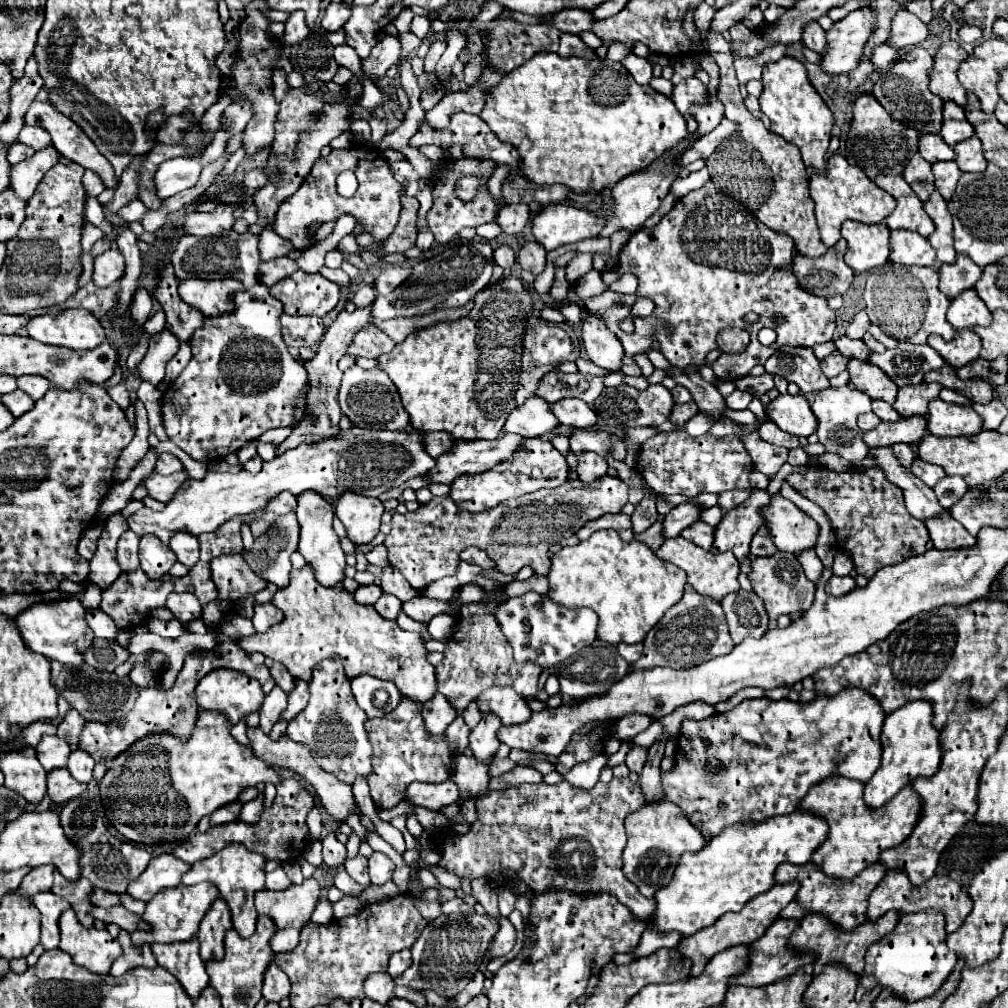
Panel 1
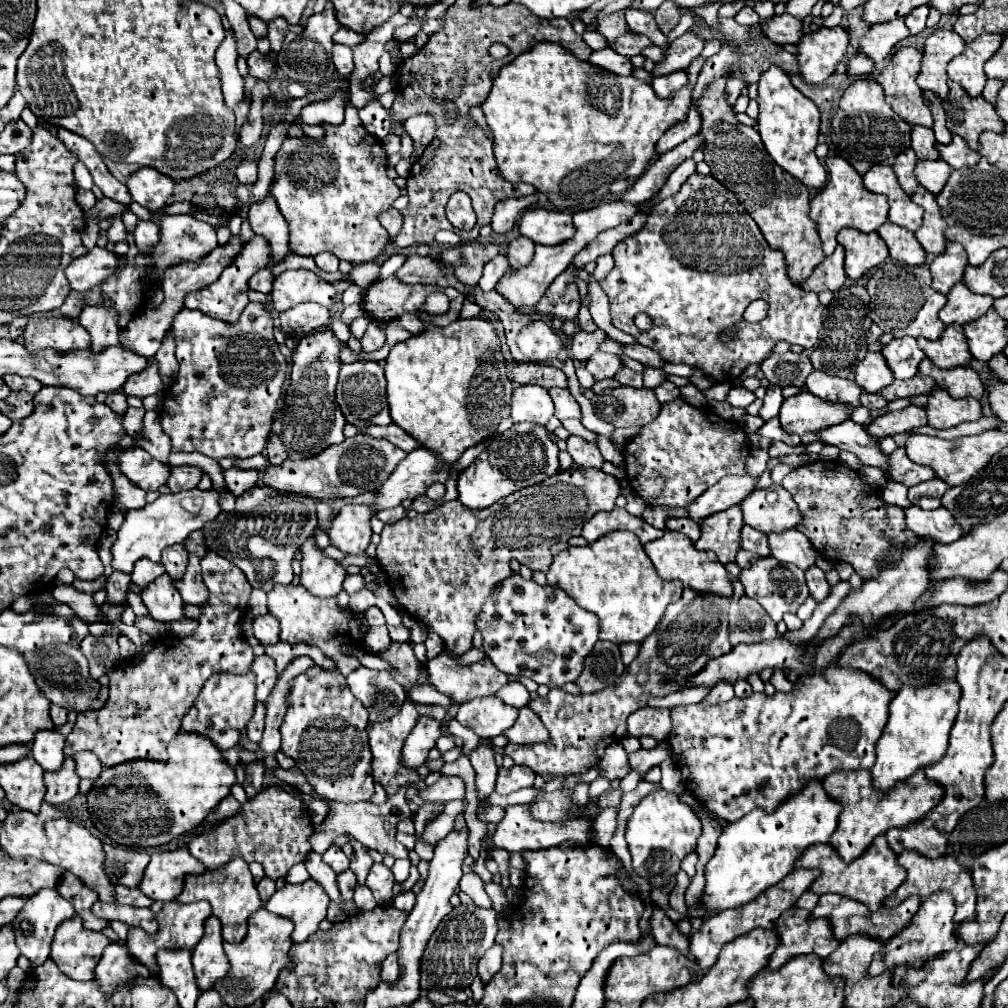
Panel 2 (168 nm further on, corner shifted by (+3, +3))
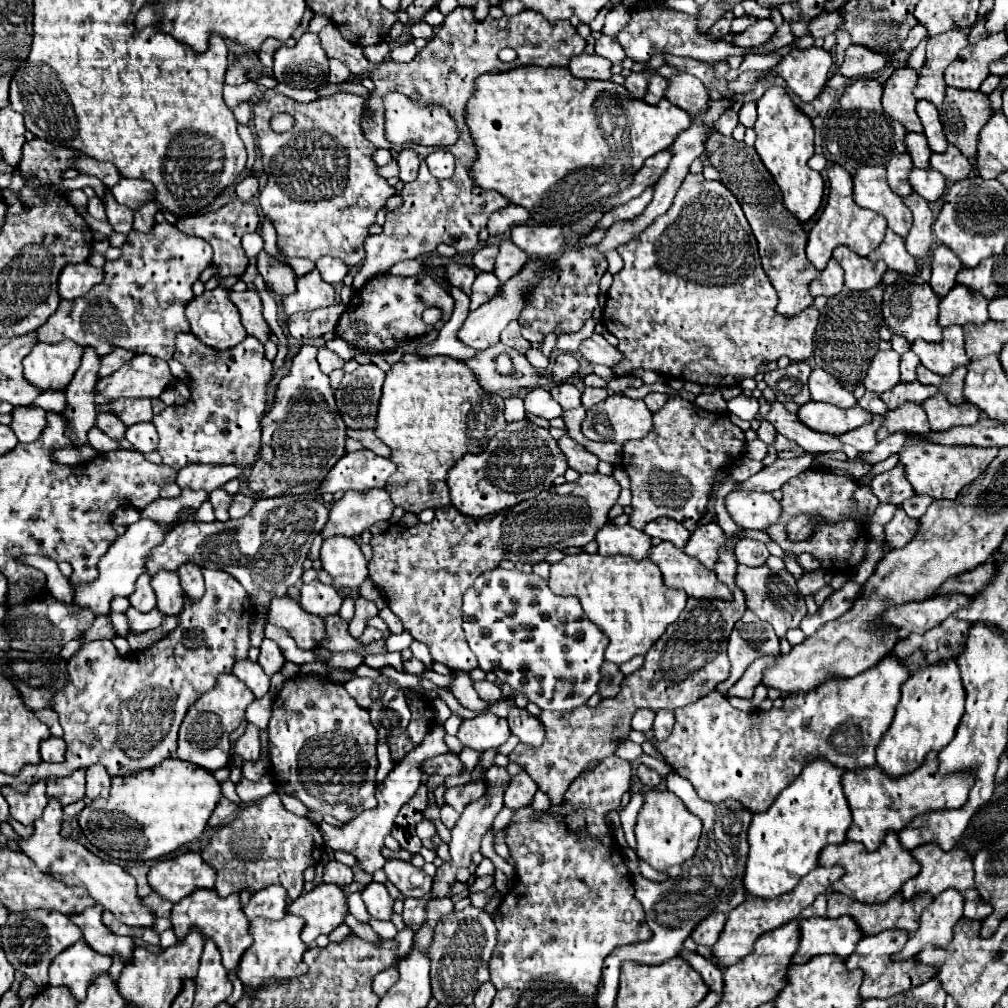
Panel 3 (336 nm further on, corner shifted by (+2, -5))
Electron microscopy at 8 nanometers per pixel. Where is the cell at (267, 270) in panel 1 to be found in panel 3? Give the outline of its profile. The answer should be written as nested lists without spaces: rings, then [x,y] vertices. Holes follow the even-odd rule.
[[[245,290],[245,292],[231,292],[229,298],[241,312],[241,322],[247,328],[247,334],[257,336],[261,342],[267,342],[271,330],[263,318],[263,306],[261,298],[255,290]]]

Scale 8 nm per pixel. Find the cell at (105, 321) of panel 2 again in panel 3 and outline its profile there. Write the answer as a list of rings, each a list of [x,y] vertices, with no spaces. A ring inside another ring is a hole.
[[[87,346],[79,370],[65,388],[67,408],[63,412],[65,416],[69,416],[69,420],[73,420],[73,434],[77,436],[77,440],[81,440],[79,446],[87,444],[87,430],[95,424],[97,418],[93,384],[97,382],[99,368],[101,368],[101,356],[93,346]]]

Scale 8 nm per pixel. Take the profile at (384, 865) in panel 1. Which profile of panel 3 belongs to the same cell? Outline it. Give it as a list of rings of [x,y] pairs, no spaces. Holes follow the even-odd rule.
[[[371,882],[365,890],[363,890],[363,902],[367,906],[367,912],[373,918],[379,920],[389,920],[391,912],[393,912],[393,898],[389,896],[385,884],[381,882]]]

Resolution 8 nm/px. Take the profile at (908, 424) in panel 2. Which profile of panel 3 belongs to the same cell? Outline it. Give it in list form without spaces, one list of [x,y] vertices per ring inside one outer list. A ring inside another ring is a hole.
[[[911,402],[903,404],[901,408],[889,410],[885,414],[883,426],[877,430],[877,440],[885,440],[893,432],[913,432],[913,434],[915,432],[917,434],[931,432],[925,410],[921,406],[917,406],[917,404],[911,404]]]

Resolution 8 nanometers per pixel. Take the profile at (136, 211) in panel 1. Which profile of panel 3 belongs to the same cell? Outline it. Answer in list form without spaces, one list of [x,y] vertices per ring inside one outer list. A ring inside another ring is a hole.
[[[91,198],[89,204],[87,204],[87,212],[95,218],[95,220],[101,220],[101,222],[107,222],[107,214],[105,214],[105,206],[101,202],[101,198]]]

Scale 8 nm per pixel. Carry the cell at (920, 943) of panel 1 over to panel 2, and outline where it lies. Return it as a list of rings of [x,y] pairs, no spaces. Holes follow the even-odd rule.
[[[934,892],[932,896],[928,896],[920,904],[920,910],[916,912],[916,916],[908,924],[908,928],[904,928],[898,936],[894,936],[890,942],[884,944],[882,952],[884,952],[886,966],[894,968],[898,964],[914,964],[916,968],[920,968],[924,962],[928,962],[936,954],[954,950],[958,946],[958,940],[954,936],[954,930],[956,930],[954,912],[956,912],[956,906],[954,906],[952,896],[948,896],[948,892]],[[944,902],[950,902],[950,906],[946,906]]]

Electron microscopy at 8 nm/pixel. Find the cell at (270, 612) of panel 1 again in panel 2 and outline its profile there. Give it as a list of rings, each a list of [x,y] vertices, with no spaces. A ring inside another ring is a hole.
[[[272,614],[258,616],[254,620],[254,636],[260,640],[260,644],[276,644],[276,642],[280,642],[278,620]]]

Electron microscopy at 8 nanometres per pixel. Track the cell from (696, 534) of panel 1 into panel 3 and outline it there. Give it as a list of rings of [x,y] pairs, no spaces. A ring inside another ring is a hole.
[[[665,518],[649,522],[643,532],[649,534],[649,536],[653,536],[653,538],[669,540],[669,542],[673,542],[677,548],[685,548],[685,544],[687,544],[689,538],[691,538],[691,532],[689,532],[683,524],[679,524],[677,520],[665,520]]]

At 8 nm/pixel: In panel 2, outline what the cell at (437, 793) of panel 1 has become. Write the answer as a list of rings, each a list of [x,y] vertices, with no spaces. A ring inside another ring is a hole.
[[[442,776],[426,790],[420,790],[422,800],[428,802],[452,802],[464,800],[464,780],[458,776]]]

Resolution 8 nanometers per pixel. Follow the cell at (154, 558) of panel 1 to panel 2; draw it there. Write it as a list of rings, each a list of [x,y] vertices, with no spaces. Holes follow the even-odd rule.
[[[142,558],[142,560],[136,562],[136,566],[134,566],[132,582],[144,590],[144,588],[148,588],[148,584],[150,584],[152,580],[156,580],[156,578],[162,576],[162,574],[164,574],[162,564],[158,564],[158,562],[150,562],[148,558]]]

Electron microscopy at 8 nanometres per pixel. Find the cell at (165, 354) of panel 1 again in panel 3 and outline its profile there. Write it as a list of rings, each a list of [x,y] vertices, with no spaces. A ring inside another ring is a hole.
[[[137,398],[137,400],[115,400],[109,404],[109,410],[115,412],[125,426],[133,426],[137,422],[149,422],[153,418],[151,414],[151,400],[149,398]]]

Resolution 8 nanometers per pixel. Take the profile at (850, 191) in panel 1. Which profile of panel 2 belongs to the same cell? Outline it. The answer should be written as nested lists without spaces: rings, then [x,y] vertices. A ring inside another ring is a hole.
[[[840,156],[826,158],[826,170],[828,170],[828,182],[822,188],[820,194],[816,194],[810,202],[810,218],[818,224],[818,236],[822,240],[824,254],[830,256],[834,248],[838,246],[836,234],[842,228],[854,228],[860,232],[874,232],[888,220],[888,200],[884,196],[872,194],[864,188],[862,176]]]

